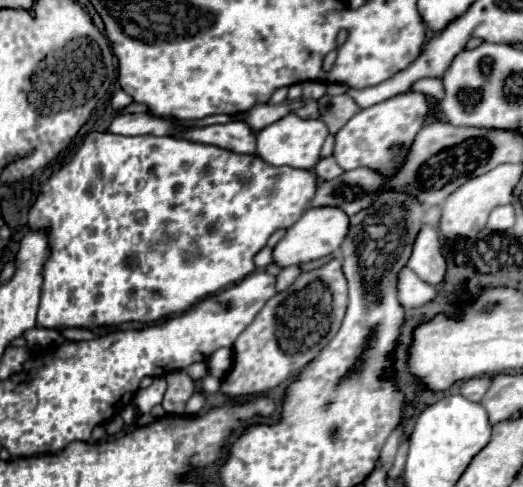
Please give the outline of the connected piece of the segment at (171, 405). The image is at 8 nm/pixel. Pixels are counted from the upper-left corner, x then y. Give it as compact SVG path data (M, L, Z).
M182 370L182 372L170 372L166 376L166 382L168 382L168 390L162 400L162 408L168 414L184 414L184 406L188 398L196 392L194 380Z

